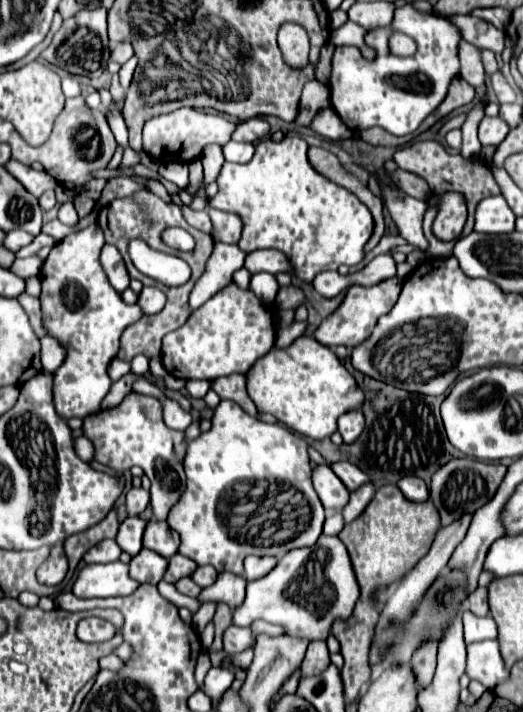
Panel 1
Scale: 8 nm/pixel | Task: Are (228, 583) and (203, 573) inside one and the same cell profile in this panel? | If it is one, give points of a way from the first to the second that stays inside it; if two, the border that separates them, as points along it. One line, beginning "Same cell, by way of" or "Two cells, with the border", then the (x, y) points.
Two cells, with the border (203, 589), (207, 587), (212, 587), (212, 584), (216, 583), (219, 573)

